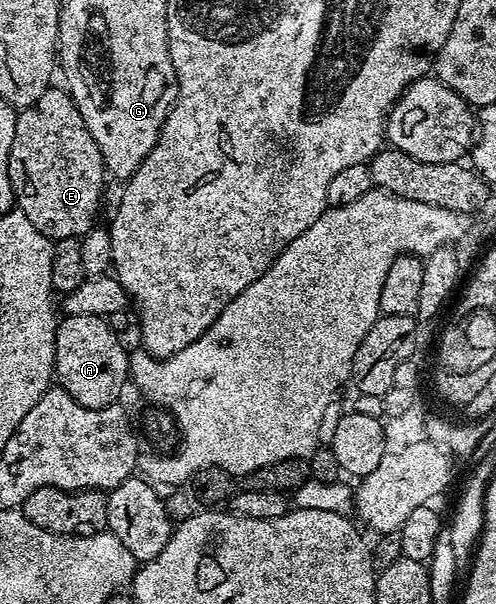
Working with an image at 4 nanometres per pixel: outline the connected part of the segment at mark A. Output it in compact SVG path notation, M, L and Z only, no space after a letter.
M66 314L56 328L56 356L54 378L57 385L84 408L99 410L115 405L130 378L130 354L122 347L111 323L100 316Z

